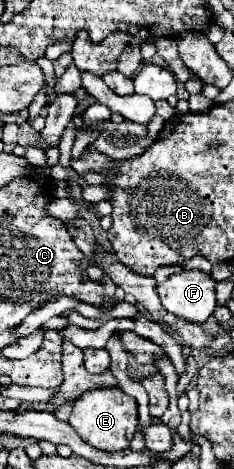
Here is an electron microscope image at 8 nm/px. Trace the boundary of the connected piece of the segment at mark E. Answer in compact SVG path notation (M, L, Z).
M120 388L88 390L74 400L68 424L90 446L106 452L120 452L130 446L130 440L138 430L138 406L136 406L136 400L124 394Z

